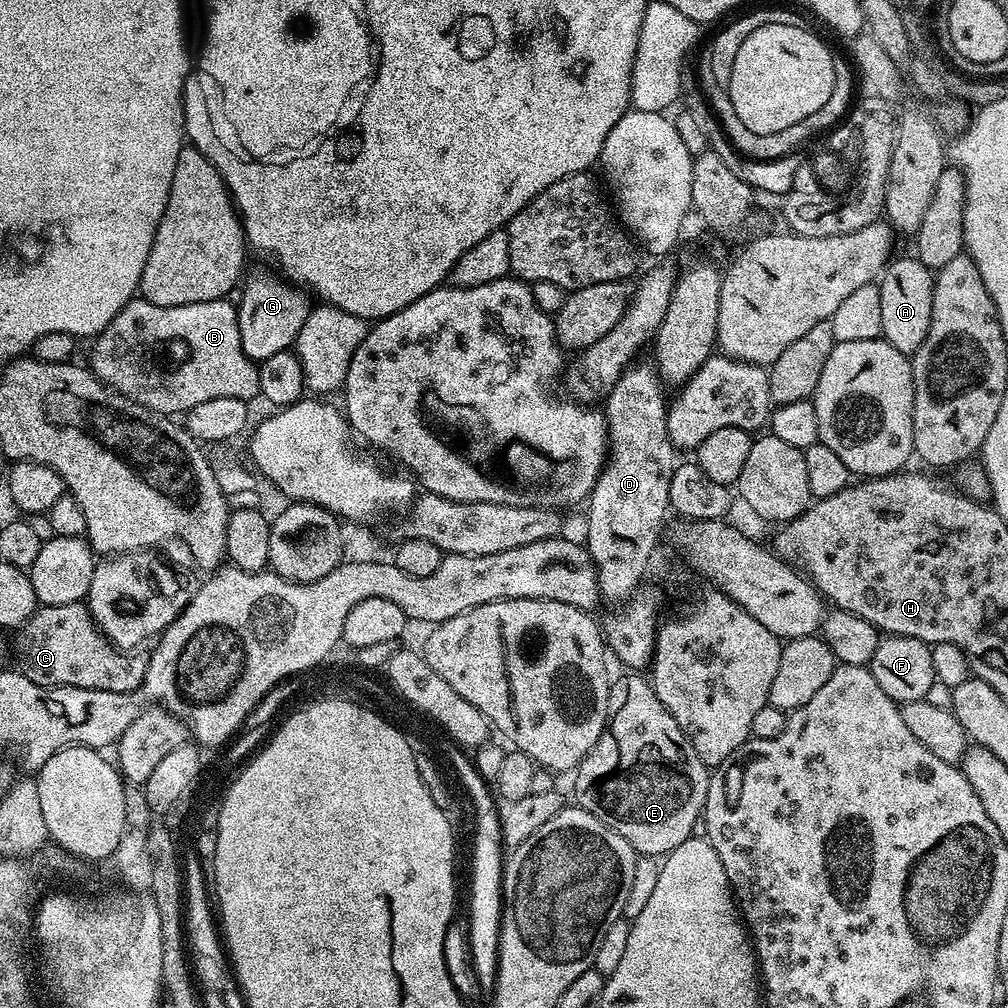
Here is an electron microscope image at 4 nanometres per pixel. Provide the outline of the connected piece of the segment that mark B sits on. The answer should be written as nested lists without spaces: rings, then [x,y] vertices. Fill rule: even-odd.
[[[134,298],[106,325],[104,331],[91,341],[92,372],[103,384],[120,392],[127,400],[133,400],[143,408],[161,414],[187,413],[188,409],[198,406],[198,402],[210,402],[210,398],[238,398],[255,401],[260,396],[260,370],[257,361],[250,359],[242,350],[242,338],[236,317],[237,305],[231,299],[194,302],[186,306],[154,306],[143,298]],[[167,340],[181,340],[188,347],[188,361],[180,364],[172,373],[159,368],[152,357],[152,351]]]

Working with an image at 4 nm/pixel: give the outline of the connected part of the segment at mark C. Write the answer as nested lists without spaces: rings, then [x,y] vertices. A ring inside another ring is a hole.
[[[87,603],[63,604],[50,606],[49,604],[37,607],[31,618],[18,629],[14,636],[14,660],[18,663],[18,670],[30,682],[43,688],[61,688],[74,686],[75,688],[97,688],[111,692],[135,693],[143,685],[145,657],[140,654],[125,654],[115,644],[110,644],[96,627],[92,616],[88,612]]]

